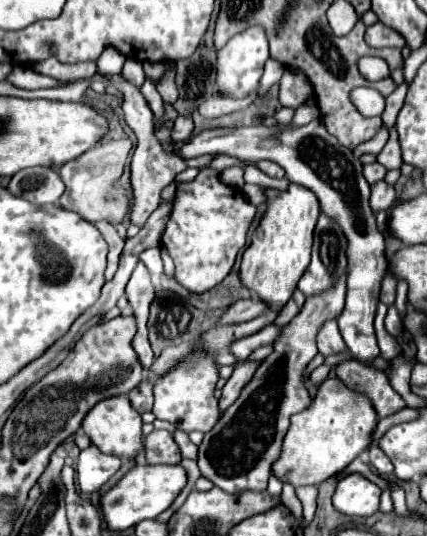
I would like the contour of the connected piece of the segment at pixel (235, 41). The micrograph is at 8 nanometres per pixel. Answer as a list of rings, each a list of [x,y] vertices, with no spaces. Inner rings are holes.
[[[251,27],[231,37],[231,41],[217,53],[217,91],[223,97],[233,97],[233,99],[247,97],[251,91],[257,89],[267,59],[269,59],[269,47],[265,31],[261,27]]]

